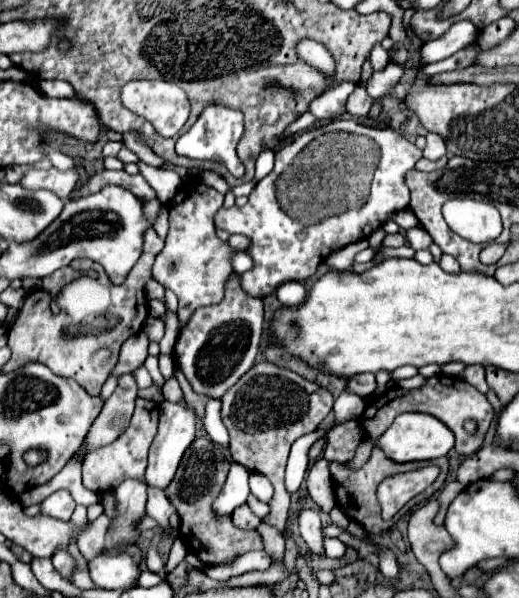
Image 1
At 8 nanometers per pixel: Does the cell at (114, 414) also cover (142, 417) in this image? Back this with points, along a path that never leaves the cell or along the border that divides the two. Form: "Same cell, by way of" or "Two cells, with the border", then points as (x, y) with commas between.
Two cells, with the border (83, 455), (95, 451), (95, 448), (110, 444), (127, 429), (134, 412), (135, 401), (138, 398)

